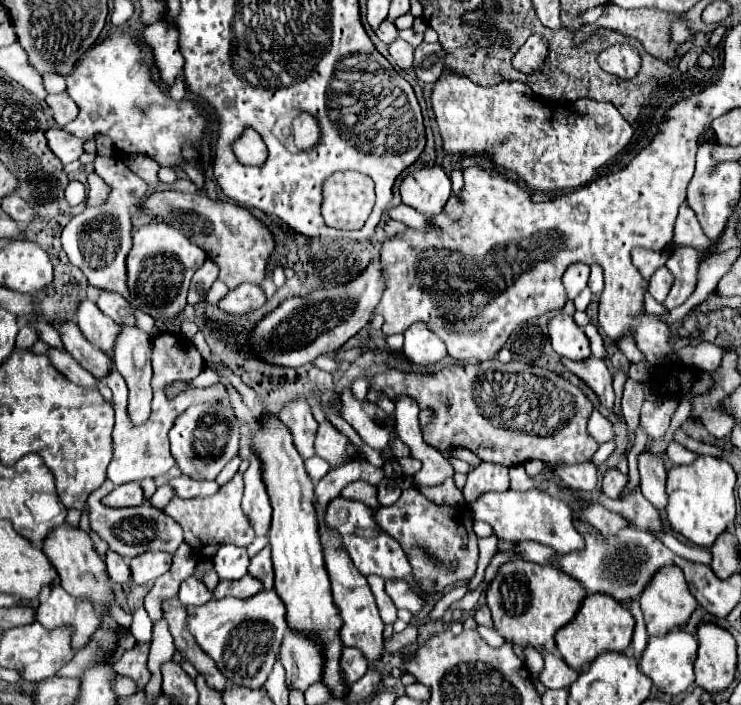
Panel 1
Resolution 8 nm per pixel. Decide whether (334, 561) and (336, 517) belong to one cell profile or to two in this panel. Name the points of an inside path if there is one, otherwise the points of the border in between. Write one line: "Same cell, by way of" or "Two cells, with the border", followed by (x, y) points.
Two cells, with the border (325, 508), (324, 523), (326, 527), (330, 531), (336, 531), (340, 536), (341, 546), (351, 557), (353, 564), (355, 564), (360, 572)

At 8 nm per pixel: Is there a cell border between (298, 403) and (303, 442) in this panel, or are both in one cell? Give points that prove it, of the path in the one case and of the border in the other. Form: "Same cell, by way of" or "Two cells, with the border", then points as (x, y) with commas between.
Same cell, by way of (301, 423)

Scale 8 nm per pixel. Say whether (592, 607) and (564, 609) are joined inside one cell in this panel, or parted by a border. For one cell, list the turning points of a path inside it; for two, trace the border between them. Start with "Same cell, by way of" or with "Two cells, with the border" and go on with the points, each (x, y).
Two cells, with the border (556, 652), (555, 634), (563, 626), (573, 621), (573, 618), (579, 613), (583, 600), (588, 596), (588, 593)

